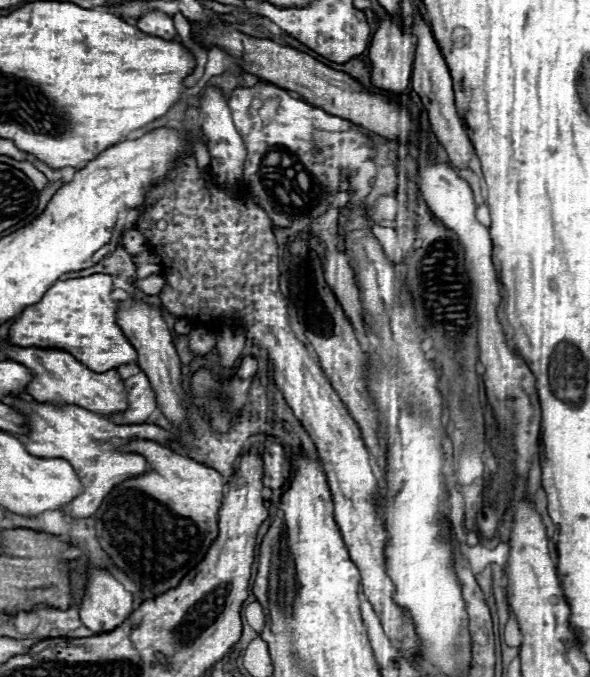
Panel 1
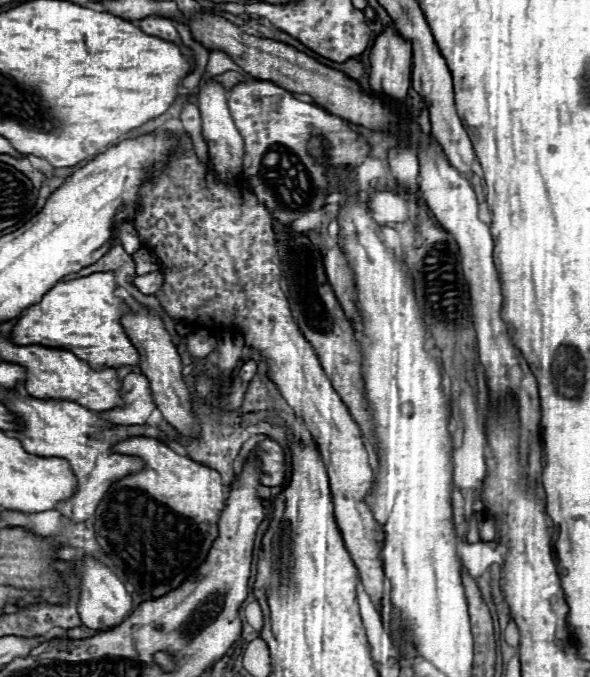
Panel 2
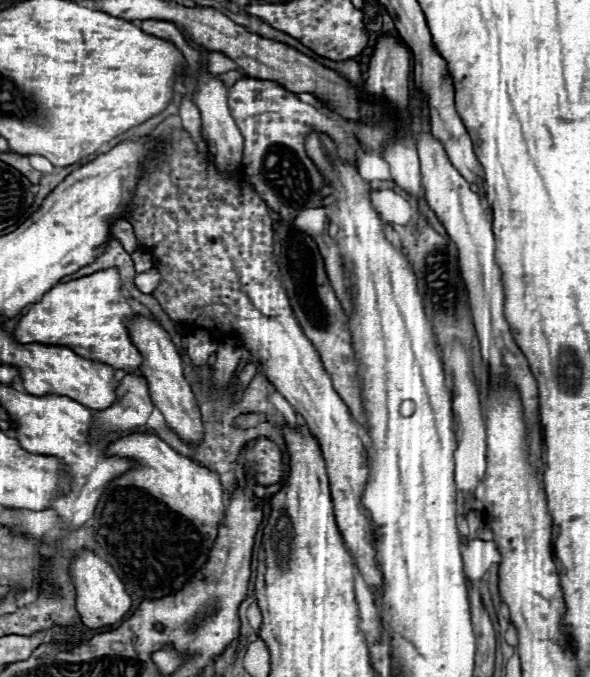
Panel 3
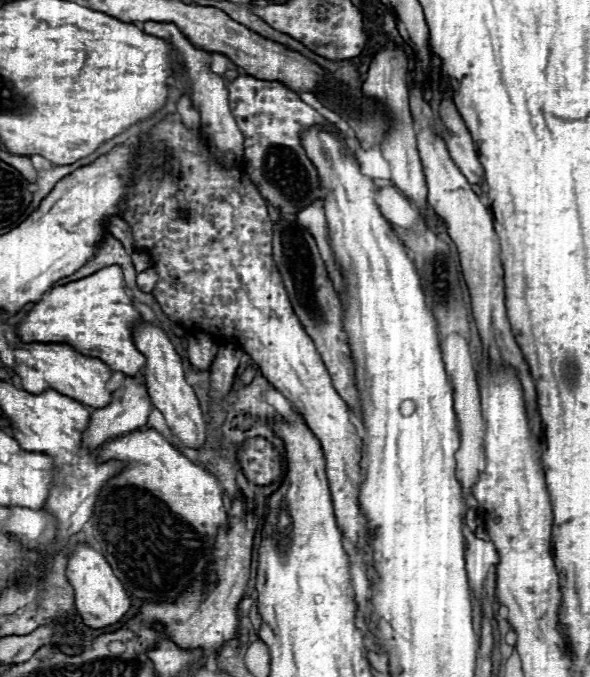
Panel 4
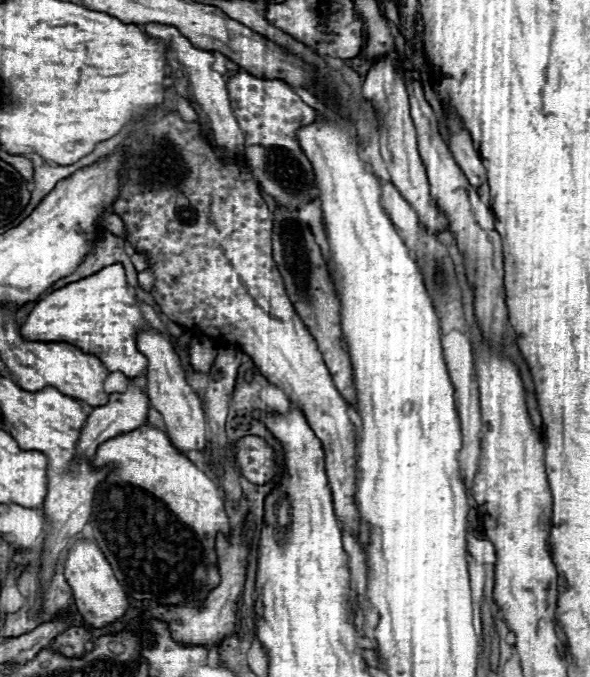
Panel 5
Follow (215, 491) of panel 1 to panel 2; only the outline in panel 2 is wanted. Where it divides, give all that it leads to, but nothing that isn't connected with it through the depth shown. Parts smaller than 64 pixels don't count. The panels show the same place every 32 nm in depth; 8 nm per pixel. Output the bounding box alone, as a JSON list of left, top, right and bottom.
[94,436,224,598]

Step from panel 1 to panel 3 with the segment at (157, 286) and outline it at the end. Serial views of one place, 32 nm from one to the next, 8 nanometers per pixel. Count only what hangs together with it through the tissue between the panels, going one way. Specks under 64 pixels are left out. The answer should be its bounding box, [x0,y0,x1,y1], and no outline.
[134,268,160,294]

